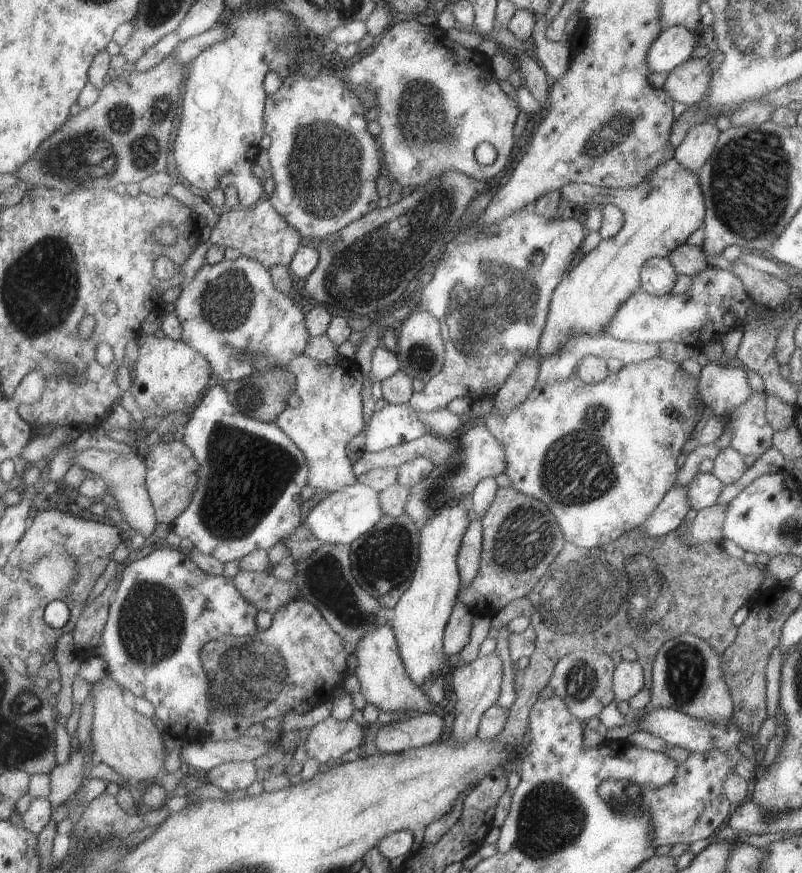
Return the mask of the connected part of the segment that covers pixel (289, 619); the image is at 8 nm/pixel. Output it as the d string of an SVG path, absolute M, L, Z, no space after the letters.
M300 597L276 610L269 628L265 630L244 637L223 635L207 642L199 652L199 660L209 680L209 698L213 710L203 726L204 736L214 741L235 739L245 735L249 726L262 723L265 718L279 717L286 712L309 712L320 703L332 699L343 686L343 681L349 676L346 666L348 655L341 638L331 630L321 613Z

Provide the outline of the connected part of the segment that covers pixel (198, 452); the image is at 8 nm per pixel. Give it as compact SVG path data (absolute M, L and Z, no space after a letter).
M211 386L201 402L191 412L183 426L183 444L197 460L195 492L190 494L189 506L169 524L171 532L187 538L201 554L222 562L239 561L255 548L267 550L280 540L285 540L301 521L299 492L307 485L307 460L303 452L277 428L274 421L263 422L241 414L227 400L223 386Z

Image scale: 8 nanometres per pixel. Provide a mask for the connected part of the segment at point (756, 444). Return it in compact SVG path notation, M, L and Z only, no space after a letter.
M753 391L753 394L739 404L728 417L727 428L731 430L730 447L743 456L759 458L771 447L773 428L764 414L764 395Z

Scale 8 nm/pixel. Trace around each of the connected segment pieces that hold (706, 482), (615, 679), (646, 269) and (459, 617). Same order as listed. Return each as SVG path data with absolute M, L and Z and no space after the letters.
M711 472L695 474L693 480L686 484L687 502L691 509L699 509L711 506L719 498L723 490L723 483Z
M619 661L612 674L613 701L628 701L644 686L642 666L635 661Z
M667 257L651 258L639 270L639 290L651 296L663 296L671 292L676 275L675 269Z
M455 602L442 634L442 649L447 658L457 657L458 652L469 642L471 618L469 608L463 602Z

